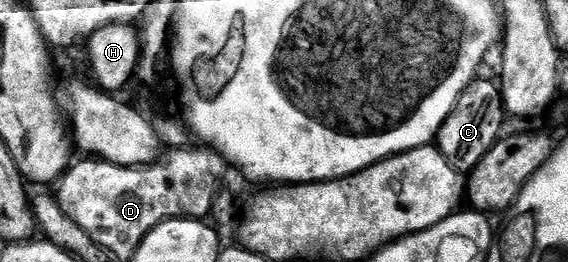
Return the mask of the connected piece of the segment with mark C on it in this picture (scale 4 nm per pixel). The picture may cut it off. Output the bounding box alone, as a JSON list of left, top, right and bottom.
[437,78,509,173]

